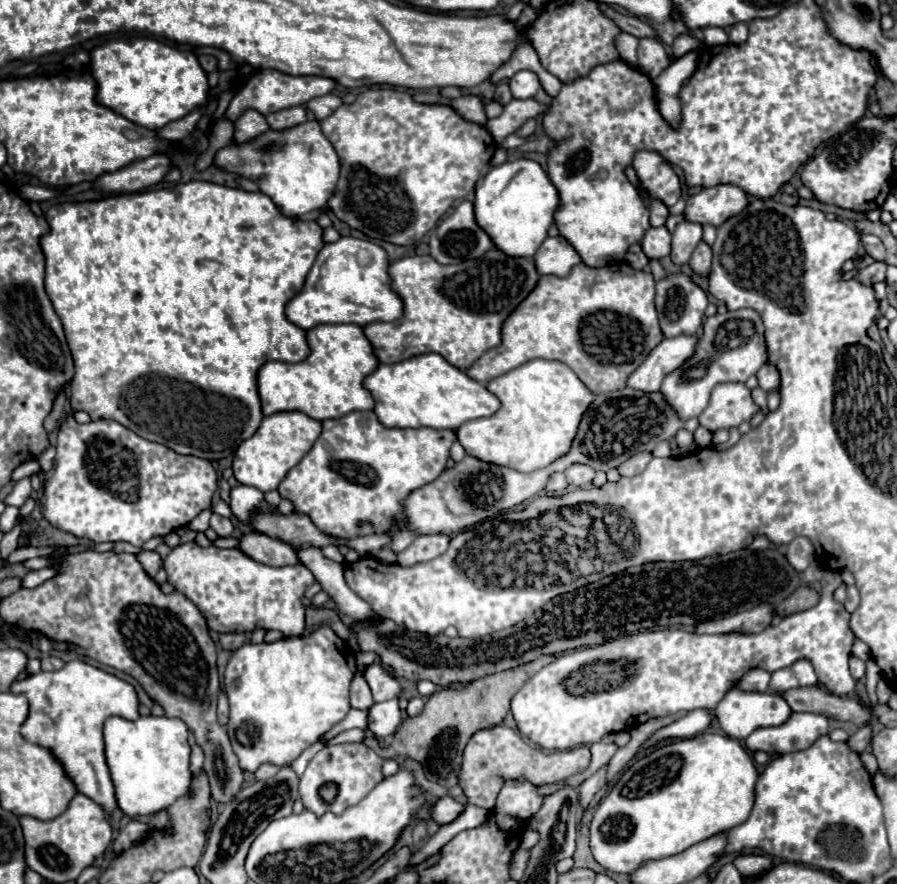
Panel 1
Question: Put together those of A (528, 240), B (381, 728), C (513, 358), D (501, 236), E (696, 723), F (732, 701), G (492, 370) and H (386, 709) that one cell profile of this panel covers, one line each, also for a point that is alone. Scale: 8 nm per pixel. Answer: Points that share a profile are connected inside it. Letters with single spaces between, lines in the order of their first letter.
A D
B H
C G
E
F

